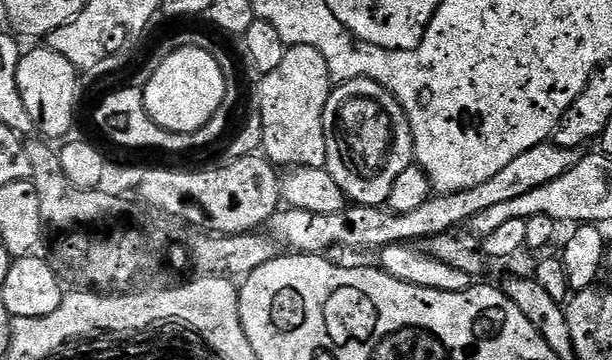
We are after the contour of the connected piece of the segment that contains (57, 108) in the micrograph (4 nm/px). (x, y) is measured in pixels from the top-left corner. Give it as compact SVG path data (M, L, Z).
M46 47L31 49L22 54L17 67L17 87L21 95L21 103L25 103L25 111L33 119L36 130L44 138L59 137L63 139L75 125L75 108L79 105L79 70L65 59L65 55L57 55L57 51Z

